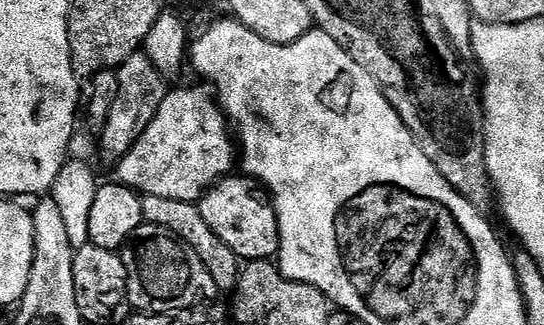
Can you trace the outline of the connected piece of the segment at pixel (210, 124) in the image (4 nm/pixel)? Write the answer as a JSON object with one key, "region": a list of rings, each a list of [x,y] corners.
{"region":[[[181,87],[178,91],[170,90],[166,94],[163,105],[159,105],[159,113],[155,113],[151,125],[143,129],[143,137],[139,137],[139,141],[131,145],[126,155],[117,160],[115,179],[124,187],[132,187],[142,196],[154,195],[180,203],[197,203],[209,188],[226,178],[234,167],[235,139],[224,111],[203,92],[196,91],[193,87]]]}

